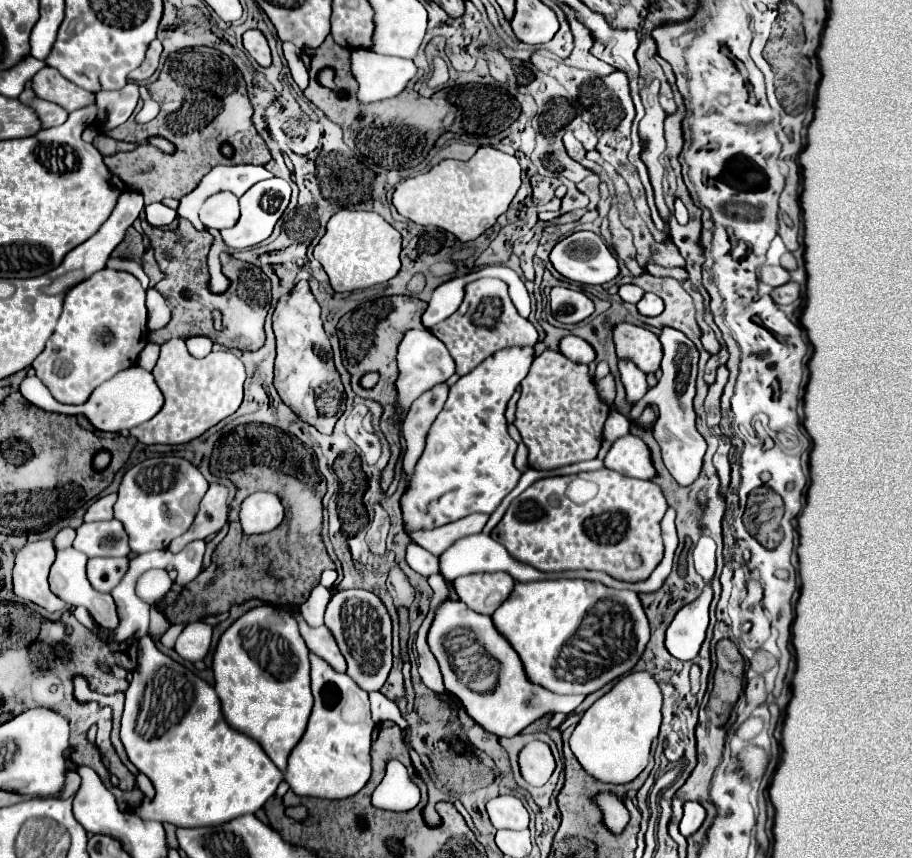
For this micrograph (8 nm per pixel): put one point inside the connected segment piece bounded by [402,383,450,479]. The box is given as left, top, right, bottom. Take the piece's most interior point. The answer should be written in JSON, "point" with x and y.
{"point":[425,409]}

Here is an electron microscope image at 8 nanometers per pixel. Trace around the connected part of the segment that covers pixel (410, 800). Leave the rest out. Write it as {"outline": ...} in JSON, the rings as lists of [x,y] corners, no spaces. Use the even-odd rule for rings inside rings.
{"outline":[[[388,761],[386,775],[372,793],[372,805],[388,811],[410,811],[420,801],[420,789],[410,781],[400,761]]]}

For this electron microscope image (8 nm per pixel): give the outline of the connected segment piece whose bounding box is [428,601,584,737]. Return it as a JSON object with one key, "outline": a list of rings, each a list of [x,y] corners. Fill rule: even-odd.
{"outline":[[[458,601],[444,603],[434,617],[428,633],[428,645],[440,663],[446,691],[456,695],[470,717],[498,737],[514,737],[530,723],[560,709],[576,709],[584,695],[556,695],[528,679],[522,659],[508,639],[494,627],[492,617],[474,613]],[[494,679],[494,683],[486,683]]]}

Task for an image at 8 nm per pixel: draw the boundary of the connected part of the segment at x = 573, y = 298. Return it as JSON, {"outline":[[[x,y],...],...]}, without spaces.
{"outline":[[[554,287],[550,291],[552,315],[560,323],[580,323],[594,313],[594,303],[582,291],[568,287]]]}

